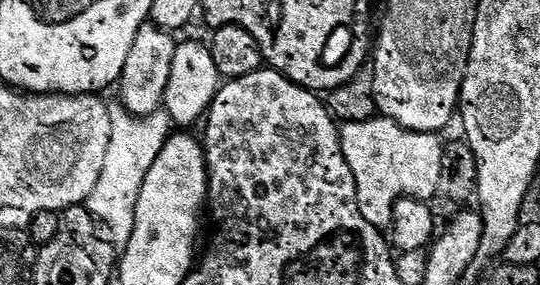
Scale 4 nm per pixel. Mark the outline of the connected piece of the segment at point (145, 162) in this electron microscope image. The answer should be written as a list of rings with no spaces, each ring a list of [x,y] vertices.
[[[124,108],[110,109],[109,115],[111,144],[107,144],[103,176],[99,176],[95,192],[91,192],[87,209],[104,229],[105,226],[109,229],[107,234],[114,247],[123,248],[131,240],[131,232],[135,228],[135,208],[139,204],[143,180],[147,180],[147,172],[151,172],[151,164],[155,164],[155,156],[159,156],[159,152],[163,152],[163,144],[167,144],[171,123],[164,109],[156,110],[145,118],[138,118]]]

